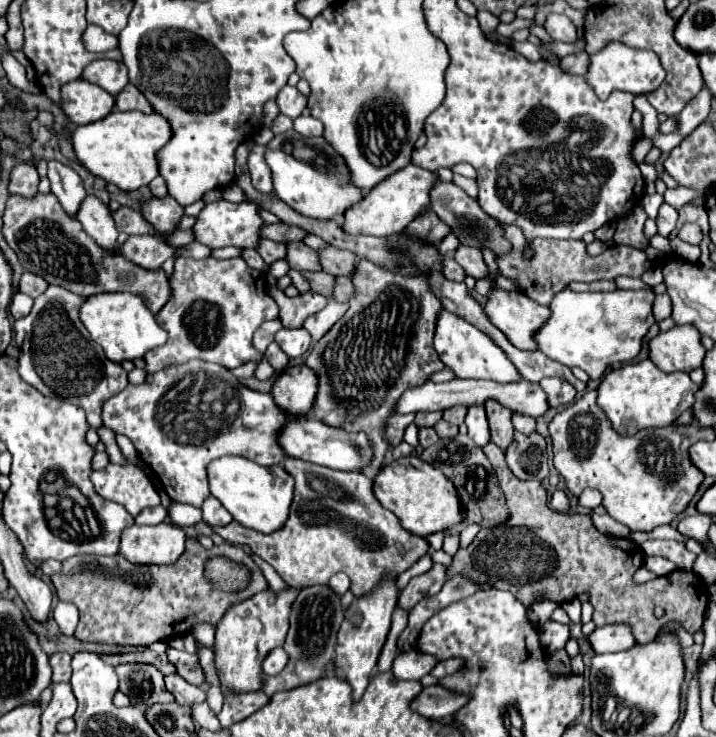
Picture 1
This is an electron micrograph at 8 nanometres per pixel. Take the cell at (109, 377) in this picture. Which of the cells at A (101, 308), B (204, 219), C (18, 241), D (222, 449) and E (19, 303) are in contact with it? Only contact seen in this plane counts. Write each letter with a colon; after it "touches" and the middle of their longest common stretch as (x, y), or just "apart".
A: touches (91, 335)
B: apart
C: touches (68, 290)
D: touches (110, 398)
E: touches (29, 312)

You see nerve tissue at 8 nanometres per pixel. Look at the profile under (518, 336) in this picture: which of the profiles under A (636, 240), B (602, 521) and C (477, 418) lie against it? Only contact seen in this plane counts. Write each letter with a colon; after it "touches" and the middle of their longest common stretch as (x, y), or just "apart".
A: apart
B: apart
C: apart

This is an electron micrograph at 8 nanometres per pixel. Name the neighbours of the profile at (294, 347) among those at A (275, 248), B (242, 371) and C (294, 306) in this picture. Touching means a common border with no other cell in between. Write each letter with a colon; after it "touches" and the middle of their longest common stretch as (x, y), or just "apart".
A: apart
B: apart
C: touches (293, 328)

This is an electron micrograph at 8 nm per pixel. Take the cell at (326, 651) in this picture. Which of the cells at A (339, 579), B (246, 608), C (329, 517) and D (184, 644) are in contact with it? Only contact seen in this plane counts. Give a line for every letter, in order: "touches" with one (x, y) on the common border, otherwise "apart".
A: touches (333, 590)
B: touches (289, 616)
C: touches (314, 585)
D: apart

